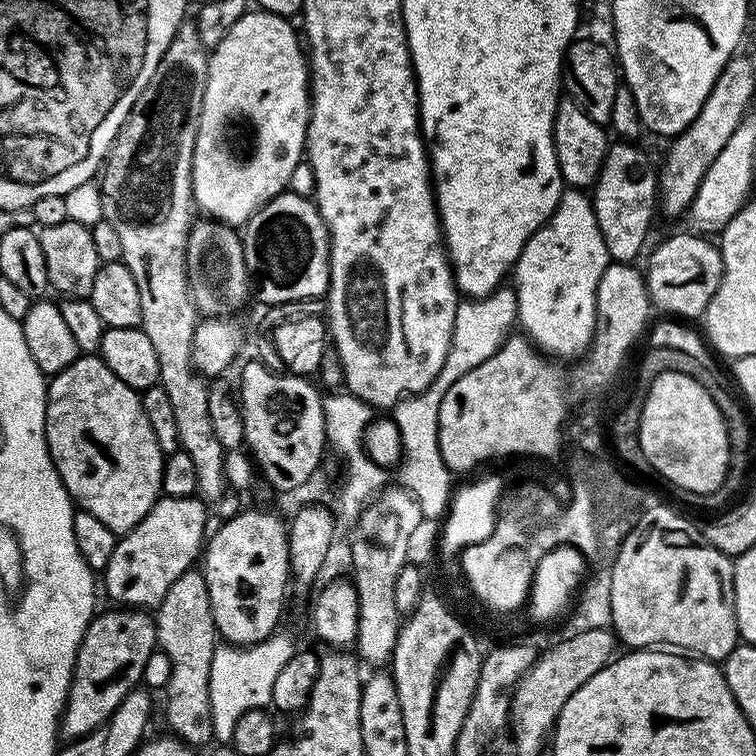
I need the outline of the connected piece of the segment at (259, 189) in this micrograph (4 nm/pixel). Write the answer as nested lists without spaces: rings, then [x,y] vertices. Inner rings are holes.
[[[249,10],[245,12],[234,26],[230,26],[230,34],[222,38],[220,45],[211,49],[208,57],[208,81],[202,98],[202,114],[194,146],[192,159],[192,199],[195,207],[200,208],[205,217],[218,220],[229,226],[243,226],[266,202],[270,202],[289,187],[294,166],[298,166],[306,156],[308,143],[308,110],[310,107],[310,64],[306,59],[305,49],[302,47],[301,37],[291,28],[289,21],[282,16],[275,16],[272,12],[263,10]]]

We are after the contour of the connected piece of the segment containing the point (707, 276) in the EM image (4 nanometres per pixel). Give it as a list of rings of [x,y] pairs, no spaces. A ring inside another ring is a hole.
[[[683,230],[677,236],[668,236],[652,253],[649,251],[648,268],[643,269],[644,285],[648,287],[648,298],[657,309],[660,308],[672,318],[684,318],[680,316],[703,317],[704,311],[708,309],[708,304],[714,298],[718,290],[720,280],[724,277],[724,263],[720,257],[720,249],[711,239],[700,234],[693,234],[691,231]]]

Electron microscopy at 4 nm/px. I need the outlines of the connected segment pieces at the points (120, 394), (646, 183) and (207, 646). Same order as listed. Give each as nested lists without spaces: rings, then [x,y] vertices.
[[[82,354],[66,370],[47,381],[48,405],[44,433],[48,443],[48,453],[52,455],[54,466],[66,486],[69,496],[83,511],[94,514],[101,522],[106,522],[110,530],[117,534],[128,532],[148,511],[156,505],[162,495],[162,474],[166,454],[150,430],[146,410],[142,410],[140,392],[126,386],[104,361],[96,354]]]
[[[616,142],[609,147],[602,170],[590,192],[592,209],[598,218],[602,238],[609,257],[616,262],[632,262],[640,251],[645,251],[652,215],[658,212],[658,168],[632,142]]]
[[[199,567],[189,568],[182,578],[178,578],[178,582],[174,582],[174,586],[170,586],[170,590],[166,590],[166,598],[162,598],[160,607],[155,609],[154,619],[159,651],[170,660],[164,716],[172,727],[171,735],[189,746],[201,746],[213,739],[210,662],[214,662],[218,633],[214,614],[210,610],[210,590],[206,590],[206,578]]]

